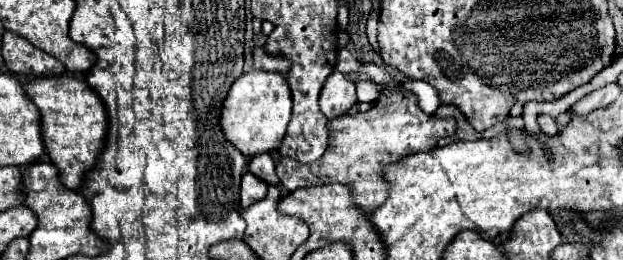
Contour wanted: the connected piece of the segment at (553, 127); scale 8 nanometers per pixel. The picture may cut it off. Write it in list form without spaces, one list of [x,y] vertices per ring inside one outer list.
[[[539,115],[539,117],[537,117],[537,123],[539,123],[539,127],[541,127],[543,133],[547,133],[547,135],[555,135],[555,131],[557,131],[557,123],[555,123],[553,117],[549,117],[549,115]]]

